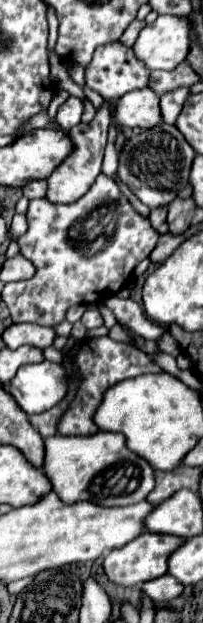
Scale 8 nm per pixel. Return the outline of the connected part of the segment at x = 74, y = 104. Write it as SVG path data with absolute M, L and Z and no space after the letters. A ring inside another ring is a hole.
M70 96L70 98L68 98L68 100L66 100L66 102L58 108L58 114L56 114L56 124L58 124L64 132L68 132L72 126L80 124L82 110L84 110L82 100L80 100L80 98Z

